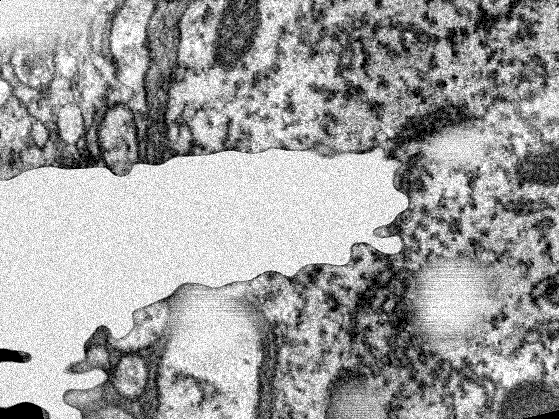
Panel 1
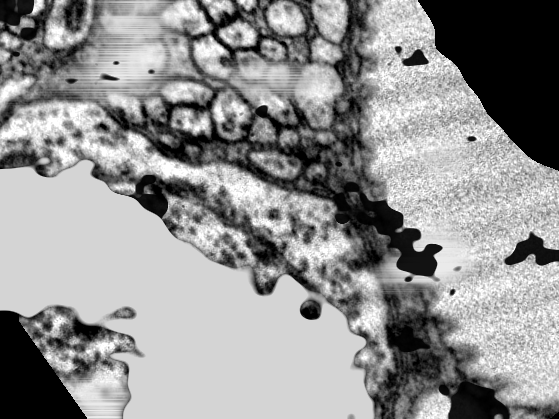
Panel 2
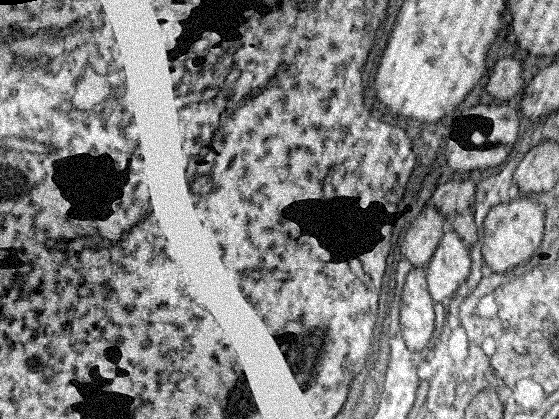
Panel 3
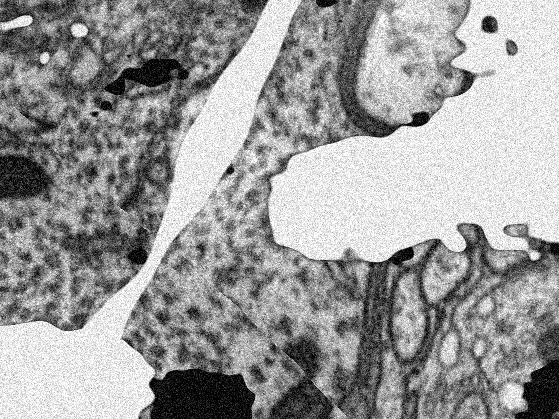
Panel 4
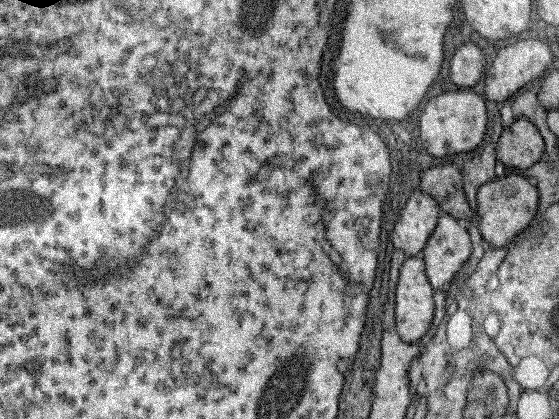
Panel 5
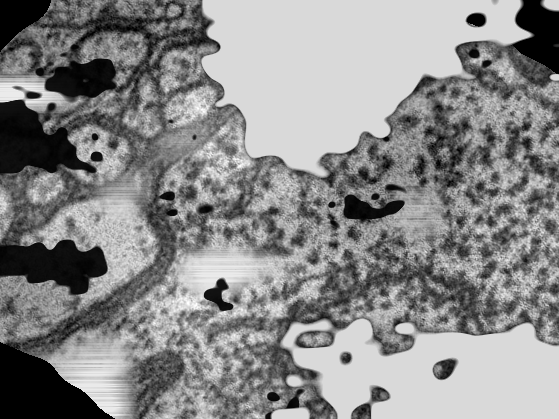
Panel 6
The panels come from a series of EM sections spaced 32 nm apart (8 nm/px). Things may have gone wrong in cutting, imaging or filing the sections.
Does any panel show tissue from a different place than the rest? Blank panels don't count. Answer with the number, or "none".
2

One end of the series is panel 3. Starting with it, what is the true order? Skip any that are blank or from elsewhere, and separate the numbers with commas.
3, 4, 6, 5, 1

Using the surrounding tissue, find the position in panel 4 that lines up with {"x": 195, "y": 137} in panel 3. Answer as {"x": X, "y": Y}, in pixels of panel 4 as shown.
{"x": 148, "y": 124}

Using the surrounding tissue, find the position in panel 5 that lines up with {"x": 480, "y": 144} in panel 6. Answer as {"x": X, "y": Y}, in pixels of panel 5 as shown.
{"x": 177, "y": 393}

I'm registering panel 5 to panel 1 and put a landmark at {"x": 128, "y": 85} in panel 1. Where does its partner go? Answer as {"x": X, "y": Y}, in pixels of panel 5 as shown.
{"x": 395, "y": 359}

